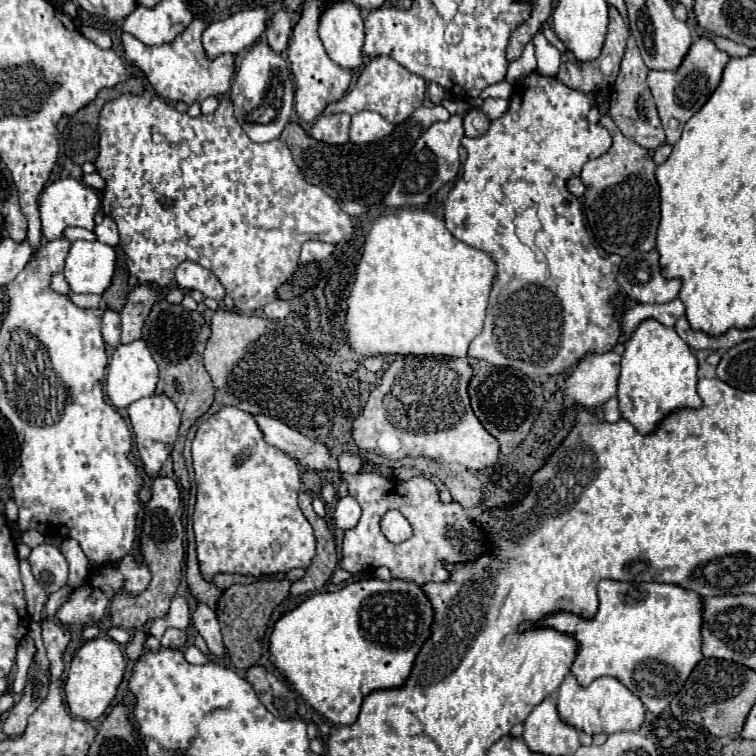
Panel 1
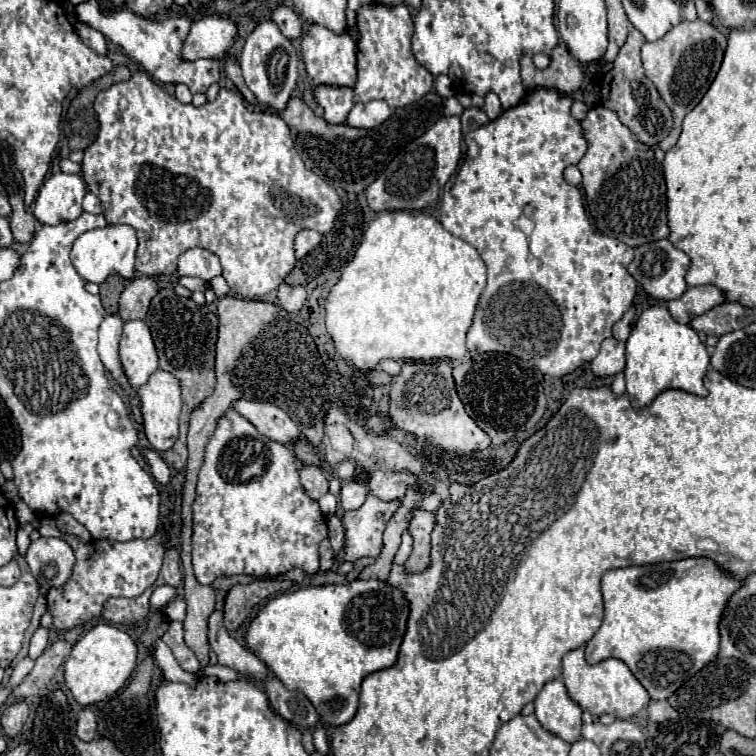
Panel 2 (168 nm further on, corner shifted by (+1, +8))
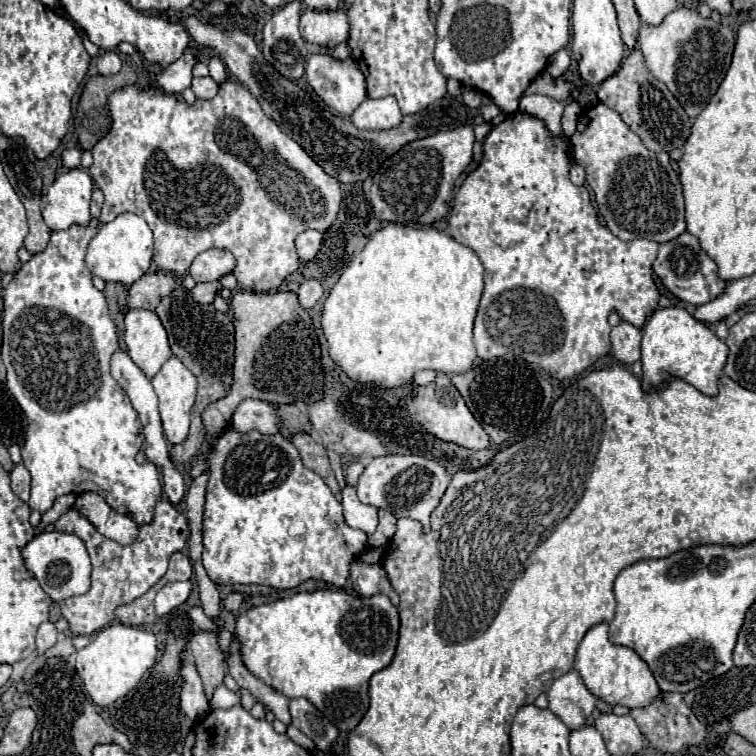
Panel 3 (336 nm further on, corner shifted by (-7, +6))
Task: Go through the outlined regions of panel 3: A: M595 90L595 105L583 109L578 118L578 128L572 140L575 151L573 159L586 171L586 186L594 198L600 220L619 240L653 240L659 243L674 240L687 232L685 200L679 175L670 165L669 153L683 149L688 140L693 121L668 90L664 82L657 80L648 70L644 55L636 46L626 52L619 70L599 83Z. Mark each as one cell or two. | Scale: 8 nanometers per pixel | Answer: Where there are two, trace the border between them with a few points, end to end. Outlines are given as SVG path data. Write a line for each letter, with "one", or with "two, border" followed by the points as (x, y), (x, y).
A: two, border (596, 100), (598, 99), (611, 107), (649, 149), (656, 152), (666, 151), (668, 153)

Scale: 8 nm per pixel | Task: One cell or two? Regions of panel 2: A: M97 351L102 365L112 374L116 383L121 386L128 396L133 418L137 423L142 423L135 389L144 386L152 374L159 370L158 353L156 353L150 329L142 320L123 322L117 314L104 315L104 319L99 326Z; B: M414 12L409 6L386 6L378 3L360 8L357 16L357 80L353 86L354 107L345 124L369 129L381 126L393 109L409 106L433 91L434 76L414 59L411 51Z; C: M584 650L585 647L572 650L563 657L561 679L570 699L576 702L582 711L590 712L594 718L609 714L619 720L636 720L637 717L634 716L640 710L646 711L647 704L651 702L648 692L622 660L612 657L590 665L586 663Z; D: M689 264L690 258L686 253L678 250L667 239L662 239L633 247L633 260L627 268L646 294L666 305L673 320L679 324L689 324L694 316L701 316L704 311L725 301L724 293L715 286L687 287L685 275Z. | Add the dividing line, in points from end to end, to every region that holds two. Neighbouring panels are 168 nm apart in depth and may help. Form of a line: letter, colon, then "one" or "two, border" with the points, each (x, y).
A: two, border (124, 322), (118, 342), (118, 358), (126, 380), (134, 389)
B: two, border (355, 103), (357, 101), (365, 102), (372, 99), (383, 99), (391, 110)
C: one
D: two, border (687, 287), (678, 297), (663, 302)

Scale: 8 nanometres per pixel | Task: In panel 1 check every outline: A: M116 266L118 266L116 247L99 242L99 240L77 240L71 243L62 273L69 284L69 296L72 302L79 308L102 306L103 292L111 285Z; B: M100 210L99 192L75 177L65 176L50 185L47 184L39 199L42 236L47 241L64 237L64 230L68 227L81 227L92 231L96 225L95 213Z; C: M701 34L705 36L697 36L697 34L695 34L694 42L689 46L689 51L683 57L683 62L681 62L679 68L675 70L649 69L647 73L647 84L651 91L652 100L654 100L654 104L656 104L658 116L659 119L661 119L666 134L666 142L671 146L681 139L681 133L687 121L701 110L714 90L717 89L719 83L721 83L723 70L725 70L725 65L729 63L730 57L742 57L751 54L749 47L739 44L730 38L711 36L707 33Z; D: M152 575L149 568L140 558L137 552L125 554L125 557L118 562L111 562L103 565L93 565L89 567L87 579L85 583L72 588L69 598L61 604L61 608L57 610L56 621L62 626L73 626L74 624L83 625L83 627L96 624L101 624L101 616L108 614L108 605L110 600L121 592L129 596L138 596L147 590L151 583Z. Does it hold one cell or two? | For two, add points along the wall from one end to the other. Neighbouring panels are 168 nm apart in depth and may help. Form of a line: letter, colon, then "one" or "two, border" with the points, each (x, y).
A: two, border (70, 293), (90, 292), (101, 295)
B: one
C: two, border (712, 36), (711, 38), (714, 43), (729, 57)
D: one

